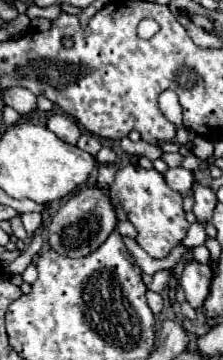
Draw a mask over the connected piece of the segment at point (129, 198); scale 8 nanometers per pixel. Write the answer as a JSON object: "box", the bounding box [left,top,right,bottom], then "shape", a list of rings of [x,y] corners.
{"box":[110,165,190,259],"shape":[[[126,165],[116,173],[116,179],[110,187],[112,199],[120,199],[122,207],[128,213],[128,221],[136,227],[136,243],[154,259],[164,259],[184,237],[190,227],[182,211],[182,195],[172,191],[162,173],[156,169],[144,169],[140,165]]]}

